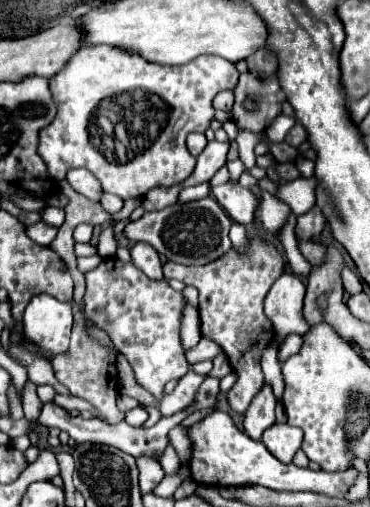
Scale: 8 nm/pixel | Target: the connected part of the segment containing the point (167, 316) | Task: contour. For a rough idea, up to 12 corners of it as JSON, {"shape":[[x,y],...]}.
{"shape":[[133,262],[85,278],[85,314],[161,400],[189,370],[181,292]]}

